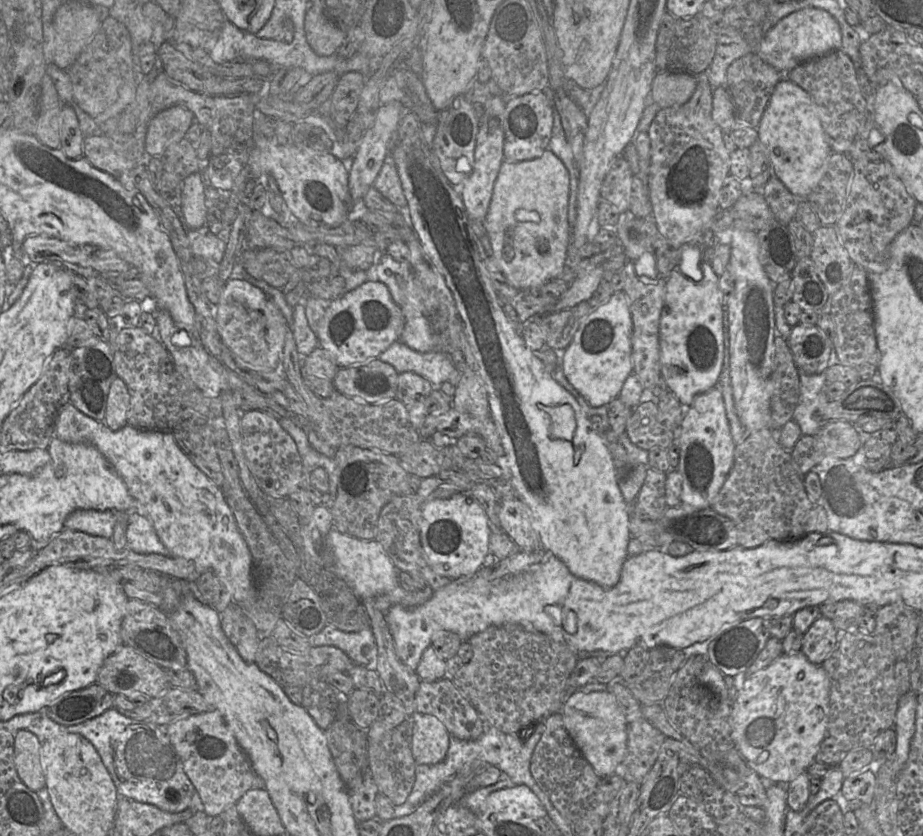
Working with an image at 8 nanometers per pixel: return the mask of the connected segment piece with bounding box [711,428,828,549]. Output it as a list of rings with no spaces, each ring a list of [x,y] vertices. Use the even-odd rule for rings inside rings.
[[[770,428],[747,432],[747,437],[735,445],[734,464],[711,507],[734,522],[740,547],[755,548],[770,540],[795,540],[809,533],[828,530],[826,511],[819,501],[808,496],[803,477],[790,452],[791,450],[783,448],[779,443],[776,430]]]

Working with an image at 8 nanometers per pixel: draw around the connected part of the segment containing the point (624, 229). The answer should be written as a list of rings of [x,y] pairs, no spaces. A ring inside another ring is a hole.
[[[623,213],[615,228],[628,260],[636,262],[643,254],[649,254],[656,263],[657,258],[672,248],[653,218]]]

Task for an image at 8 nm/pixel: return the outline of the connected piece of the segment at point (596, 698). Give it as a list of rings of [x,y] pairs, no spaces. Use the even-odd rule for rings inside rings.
[[[579,688],[568,695],[561,708],[565,728],[584,758],[600,776],[616,775],[628,742],[626,715],[610,691],[584,693]]]

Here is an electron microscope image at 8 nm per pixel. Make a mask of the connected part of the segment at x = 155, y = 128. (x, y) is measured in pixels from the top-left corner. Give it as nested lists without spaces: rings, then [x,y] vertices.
[[[176,105],[155,115],[149,122],[145,140],[148,156],[161,156],[174,143],[181,141],[195,119],[187,108]]]

